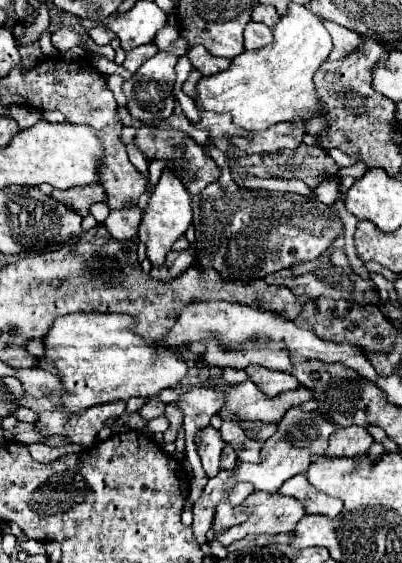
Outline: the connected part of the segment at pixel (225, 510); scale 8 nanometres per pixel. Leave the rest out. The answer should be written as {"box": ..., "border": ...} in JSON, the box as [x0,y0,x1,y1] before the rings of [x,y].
{"box":[212,500,244,532],"border":[[[224,500],[224,502],[218,506],[216,514],[214,514],[214,526],[212,526],[212,528],[214,528],[216,532],[222,532],[222,530],[232,528],[232,526],[236,526],[236,524],[240,524],[240,522],[244,522],[244,516],[238,514],[238,512],[234,510],[234,506],[228,504],[228,500]]]}

